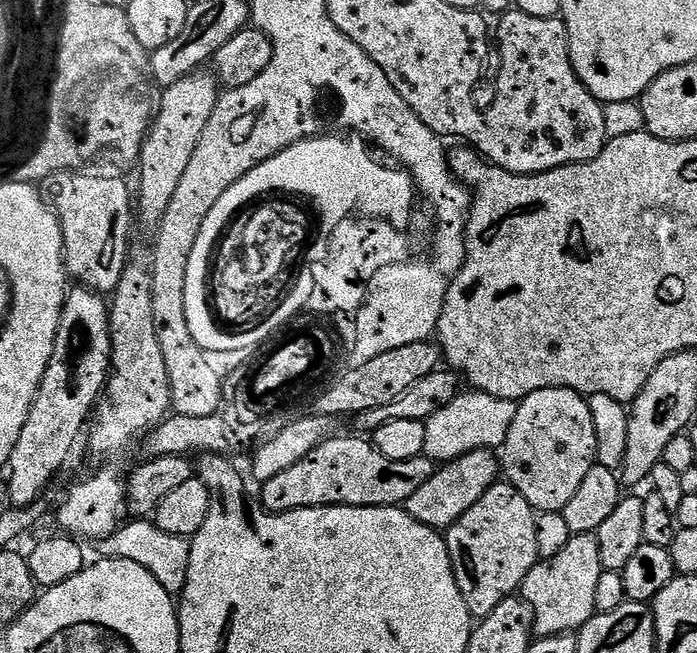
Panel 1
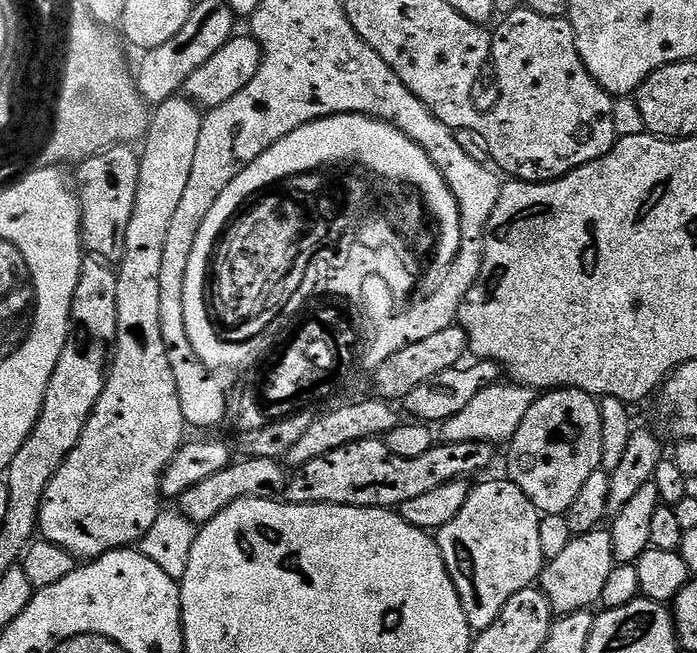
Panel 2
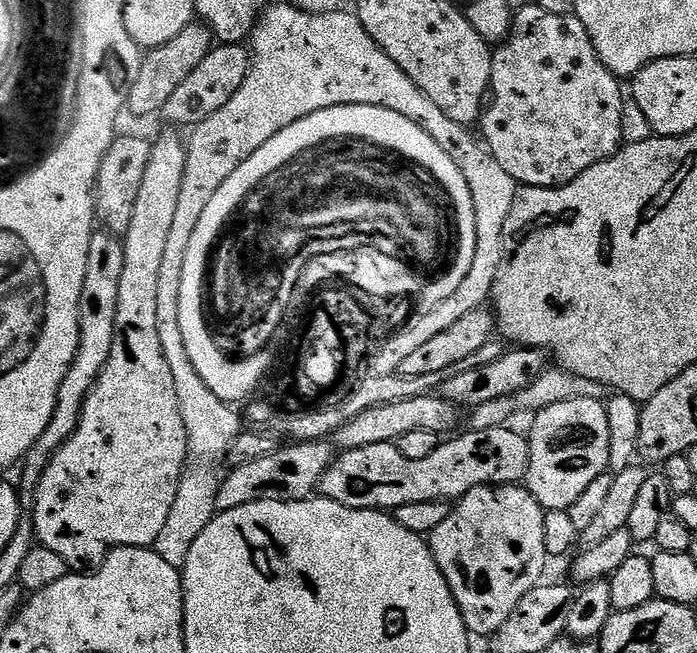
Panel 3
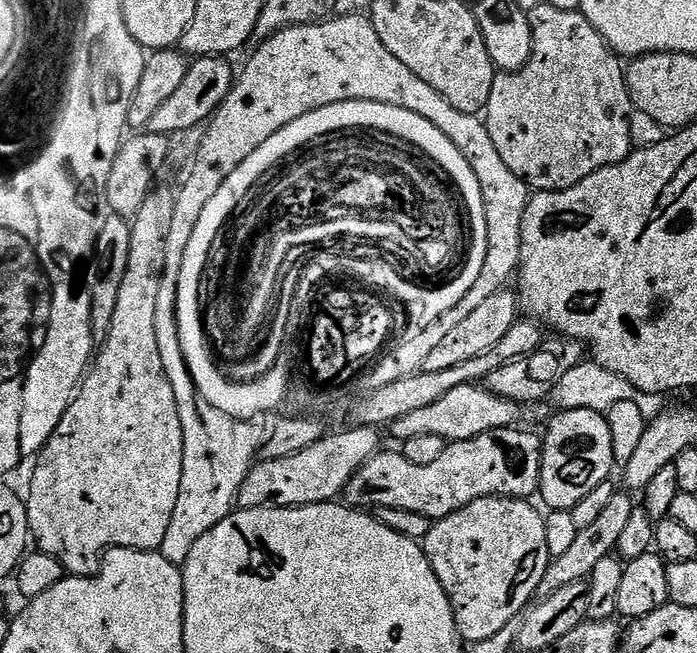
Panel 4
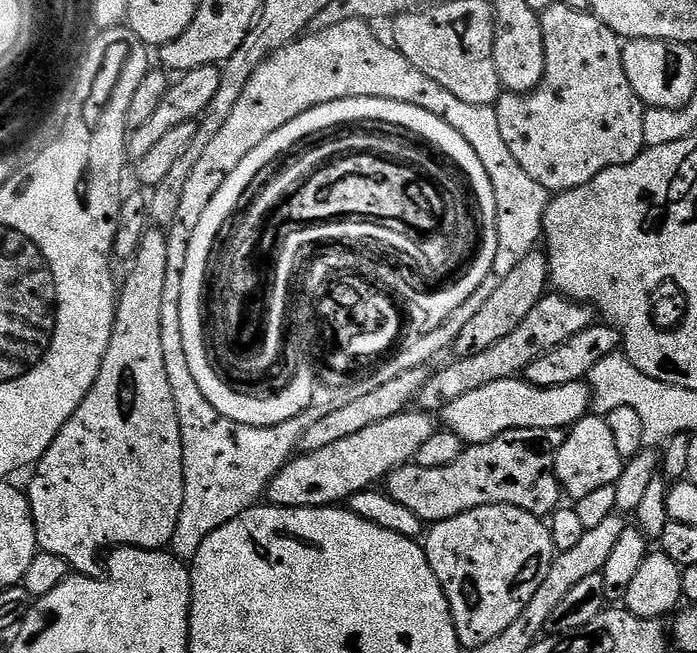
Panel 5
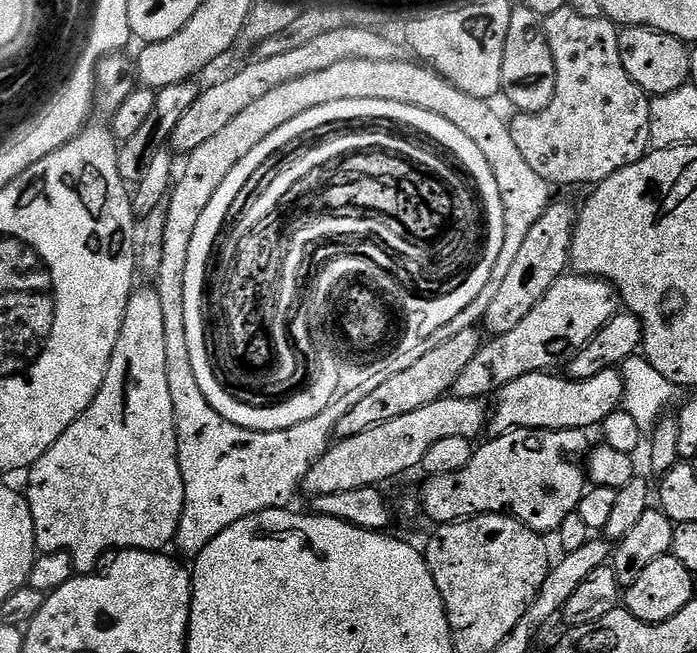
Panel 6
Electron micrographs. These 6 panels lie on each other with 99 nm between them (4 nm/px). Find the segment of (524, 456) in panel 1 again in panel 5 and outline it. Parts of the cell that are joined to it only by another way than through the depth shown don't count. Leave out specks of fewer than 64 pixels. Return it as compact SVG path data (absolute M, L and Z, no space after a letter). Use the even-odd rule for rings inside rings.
M589 414L567 429L562 446L556 452L556 480L565 497L572 496L573 501L586 498L598 486L610 486L618 482L624 472L625 461L618 454L618 445L610 435L610 426L603 416Z

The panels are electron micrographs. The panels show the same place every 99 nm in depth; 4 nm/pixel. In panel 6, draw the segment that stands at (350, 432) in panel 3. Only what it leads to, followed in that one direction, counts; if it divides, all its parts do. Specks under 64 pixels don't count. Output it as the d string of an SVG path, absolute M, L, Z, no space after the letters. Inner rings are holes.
M608 368L589 380L570 380L560 374L535 372L522 378L514 378L505 388L500 389L495 397L496 408L491 413L486 429L489 437L501 436L516 428L582 428L603 425L611 412L621 407L624 399L624 383L620 380L616 368Z

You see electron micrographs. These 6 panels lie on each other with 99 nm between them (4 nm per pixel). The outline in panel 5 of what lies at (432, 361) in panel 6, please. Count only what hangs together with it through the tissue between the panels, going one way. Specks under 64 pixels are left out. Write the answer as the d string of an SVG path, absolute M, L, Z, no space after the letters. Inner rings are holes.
M427 367L408 370L391 379L384 386L375 387L375 391L370 391L367 395L357 399L355 402L347 403L346 406L339 407L332 411L326 418L319 419L307 427L300 439L299 451L301 453L323 450L334 442L342 442L342 438L350 438L354 434L366 430L366 426L374 426L377 422L386 422L386 418L394 418L400 412L407 412L413 407L422 390L426 386L430 375Z

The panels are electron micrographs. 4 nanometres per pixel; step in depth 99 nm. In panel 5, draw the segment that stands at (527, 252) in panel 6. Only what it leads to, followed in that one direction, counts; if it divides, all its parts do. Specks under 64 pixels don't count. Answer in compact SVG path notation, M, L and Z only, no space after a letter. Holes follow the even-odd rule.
M540 250L531 252L526 258L522 258L522 262L518 262L518 266L514 266L514 271L502 281L502 286L498 286L496 293L487 300L486 306L482 306L482 311L462 329L462 334L458 334L454 345L455 355L462 357L482 354L482 350L494 346L494 342L502 342L502 338L513 332L525 320L526 314L530 314L534 306L538 306L549 288L547 255Z

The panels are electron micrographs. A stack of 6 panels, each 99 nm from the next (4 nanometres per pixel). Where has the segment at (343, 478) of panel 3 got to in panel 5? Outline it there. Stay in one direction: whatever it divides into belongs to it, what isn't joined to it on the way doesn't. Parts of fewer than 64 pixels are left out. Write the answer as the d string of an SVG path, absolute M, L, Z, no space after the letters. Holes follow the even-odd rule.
M563 428L506 430L490 442L469 444L454 462L437 469L424 469L415 462L395 468L386 477L386 491L394 502L414 510L425 522L454 518L478 506L518 506L541 518L551 517L562 504L562 489L556 480L556 452L562 446Z

